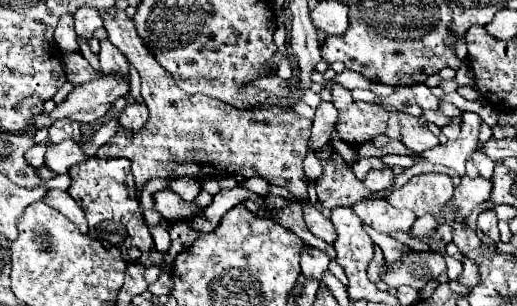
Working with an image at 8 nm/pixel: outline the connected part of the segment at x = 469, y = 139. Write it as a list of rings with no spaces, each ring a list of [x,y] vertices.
[[[464,112],[462,114],[462,132],[460,138],[456,142],[452,142],[450,146],[436,146],[432,150],[426,150],[426,154],[420,154],[422,158],[430,160],[432,164],[442,164],[442,166],[450,166],[454,168],[460,176],[466,174],[464,170],[464,162],[466,158],[476,150],[478,144],[478,128],[482,118],[474,112]]]

